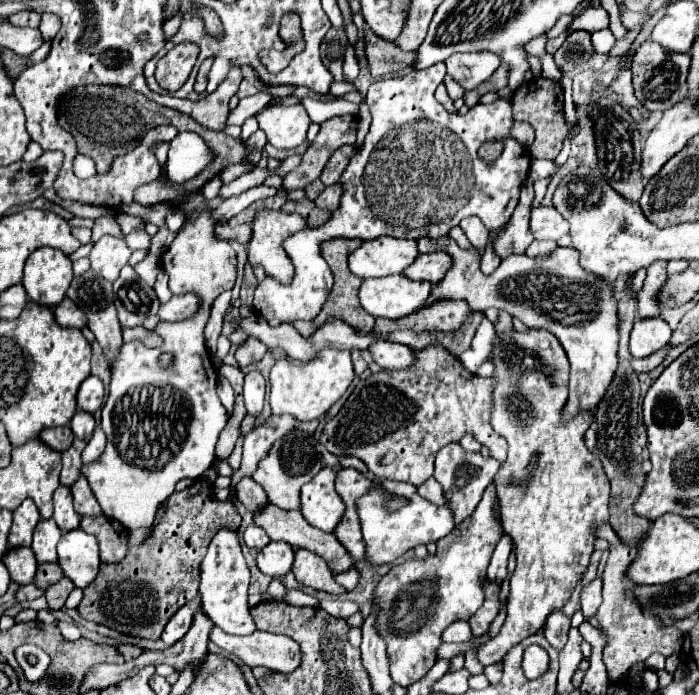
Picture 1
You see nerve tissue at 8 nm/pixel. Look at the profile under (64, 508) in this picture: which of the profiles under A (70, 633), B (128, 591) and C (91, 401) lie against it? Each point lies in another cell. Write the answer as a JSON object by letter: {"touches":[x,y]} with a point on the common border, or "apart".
{"A":"apart","B":"apart","C":"apart"}

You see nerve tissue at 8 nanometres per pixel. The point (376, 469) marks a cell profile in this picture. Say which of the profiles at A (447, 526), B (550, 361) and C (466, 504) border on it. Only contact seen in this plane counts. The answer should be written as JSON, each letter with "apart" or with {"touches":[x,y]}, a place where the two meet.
{"A":{"touches":[394,479]},"B":{"touches":[491,423]},"C":{"touches":[436,452]}}

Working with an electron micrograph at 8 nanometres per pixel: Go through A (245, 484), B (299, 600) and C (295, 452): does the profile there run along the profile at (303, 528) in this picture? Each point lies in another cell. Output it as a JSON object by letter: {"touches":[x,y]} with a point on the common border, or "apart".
{"A":{"touches":[261,505]},"B":"apart","C":{"touches":[282,508]}}

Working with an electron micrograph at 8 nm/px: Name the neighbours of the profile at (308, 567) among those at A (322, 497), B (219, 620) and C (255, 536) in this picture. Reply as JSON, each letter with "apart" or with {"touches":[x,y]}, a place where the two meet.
{"A":"apart","B":"apart","C":"apart"}

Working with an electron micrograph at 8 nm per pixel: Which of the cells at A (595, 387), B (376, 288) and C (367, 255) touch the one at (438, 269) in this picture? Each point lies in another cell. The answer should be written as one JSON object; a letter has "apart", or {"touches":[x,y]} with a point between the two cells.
{"A":{"touches":[448,266]},"B":{"touches":[417,280]},"C":{"touches":[410,264]}}

